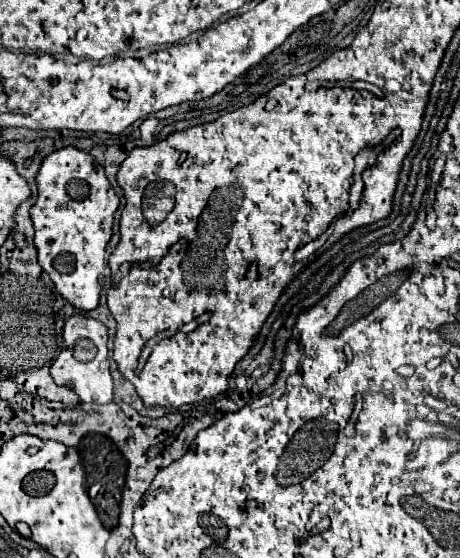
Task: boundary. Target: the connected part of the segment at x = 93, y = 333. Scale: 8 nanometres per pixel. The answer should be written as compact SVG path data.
M83 314L67 318L67 322L63 326L63 346L65 346L65 350L59 352L59 356L55 358L55 362L49 368L49 374L55 380L55 384L69 386L81 398L81 402L97 402L97 404L111 402L113 380L111 380L111 372L109 372L109 362L107 362L107 328L105 328L105 324L101 324L99 320L87 318Z

